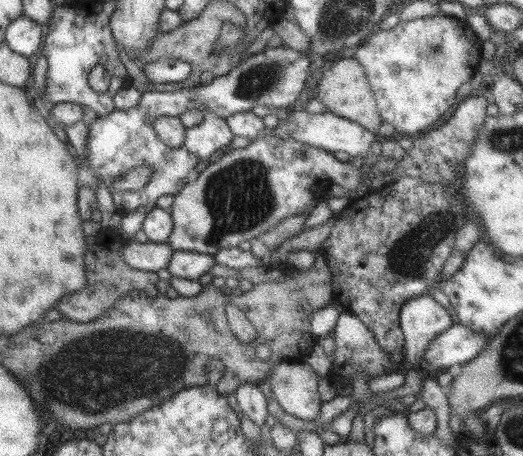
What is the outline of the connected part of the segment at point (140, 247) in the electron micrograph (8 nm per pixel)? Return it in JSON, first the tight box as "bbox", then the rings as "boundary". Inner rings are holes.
{"bbox":[120,240,176,272],"boundary":[[[128,240],[126,245],[120,247],[122,260],[130,267],[138,270],[157,272],[168,267],[172,255],[176,251],[168,243],[139,243]]]}

